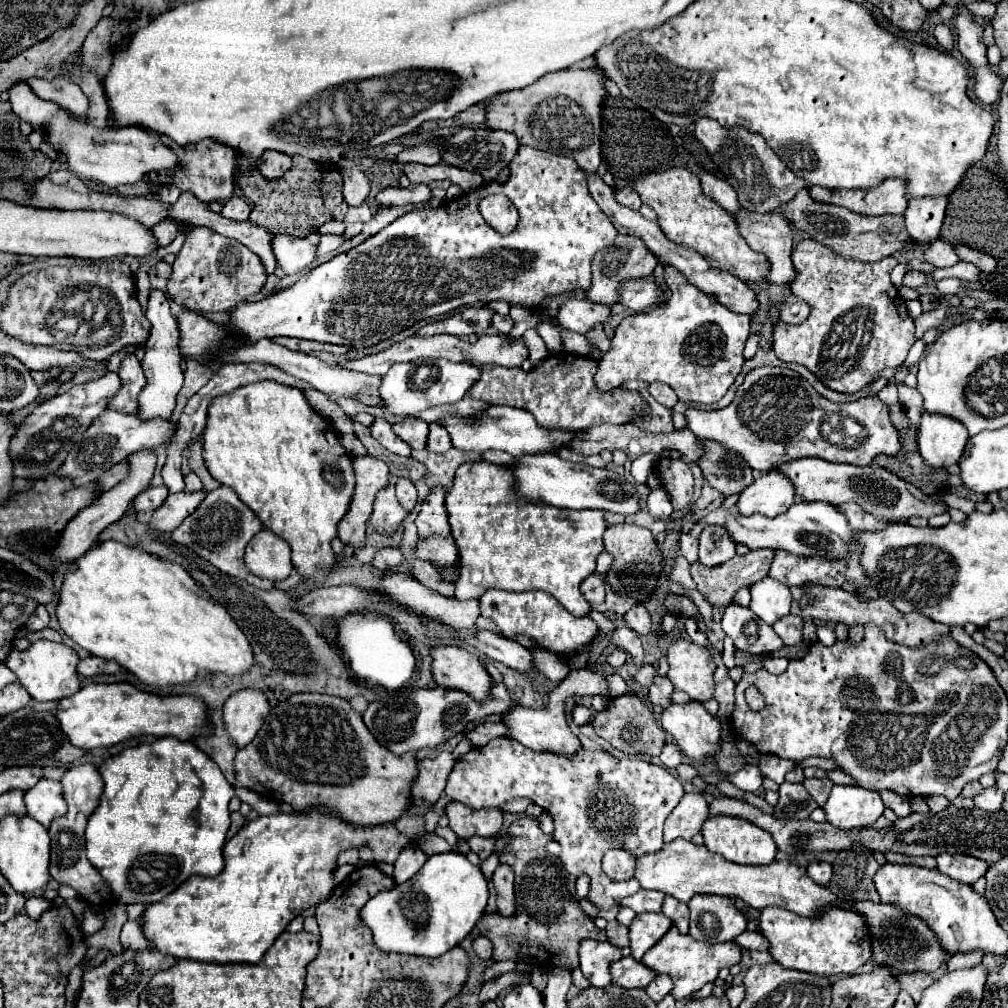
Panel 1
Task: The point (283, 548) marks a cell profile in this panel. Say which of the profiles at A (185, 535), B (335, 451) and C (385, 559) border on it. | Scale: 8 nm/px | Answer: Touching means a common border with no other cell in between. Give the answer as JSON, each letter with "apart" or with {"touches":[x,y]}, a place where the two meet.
{"A":{"touches":[245,561]},"B":{"touches":[285,540]},"C":"apart"}

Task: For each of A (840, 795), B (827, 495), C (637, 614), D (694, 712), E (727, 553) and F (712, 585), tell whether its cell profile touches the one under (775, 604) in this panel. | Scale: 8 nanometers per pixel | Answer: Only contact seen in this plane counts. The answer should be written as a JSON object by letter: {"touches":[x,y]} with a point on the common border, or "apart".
{"A":"apart","B":"apart","C":"apart","D":"apart","E":"apart","F":{"touches":[758,580]}}

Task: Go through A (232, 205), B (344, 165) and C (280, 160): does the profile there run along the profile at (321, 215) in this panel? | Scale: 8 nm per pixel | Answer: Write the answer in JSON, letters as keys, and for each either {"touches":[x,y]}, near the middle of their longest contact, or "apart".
{"A":{"touches":[248,203]},"B":{"touches":[342,181]},"C":{"touches":[275,179]}}

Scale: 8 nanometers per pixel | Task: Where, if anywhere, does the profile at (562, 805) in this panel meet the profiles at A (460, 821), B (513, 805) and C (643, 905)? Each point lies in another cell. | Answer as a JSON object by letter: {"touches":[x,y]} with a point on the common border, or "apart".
{"A":{"touches":[473,807]},"B":{"touches":[517,798]},"C":{"touches":[626,896]}}

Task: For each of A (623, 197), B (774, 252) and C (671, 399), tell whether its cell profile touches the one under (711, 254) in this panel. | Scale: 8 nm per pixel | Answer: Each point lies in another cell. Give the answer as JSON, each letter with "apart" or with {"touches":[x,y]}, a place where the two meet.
{"A":{"touches":[635,192]},"B":{"touches":[751,247]},"C":"apart"}

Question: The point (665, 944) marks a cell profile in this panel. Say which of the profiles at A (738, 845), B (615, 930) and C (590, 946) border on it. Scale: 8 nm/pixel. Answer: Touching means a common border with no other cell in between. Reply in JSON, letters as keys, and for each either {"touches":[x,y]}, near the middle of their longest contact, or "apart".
{"A":"apart","B":"apart","C":"apart"}

